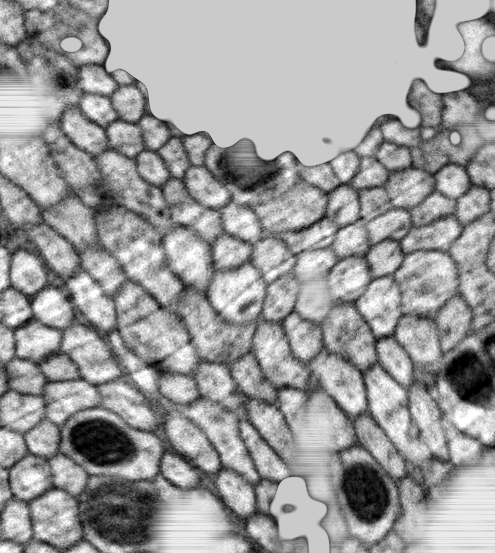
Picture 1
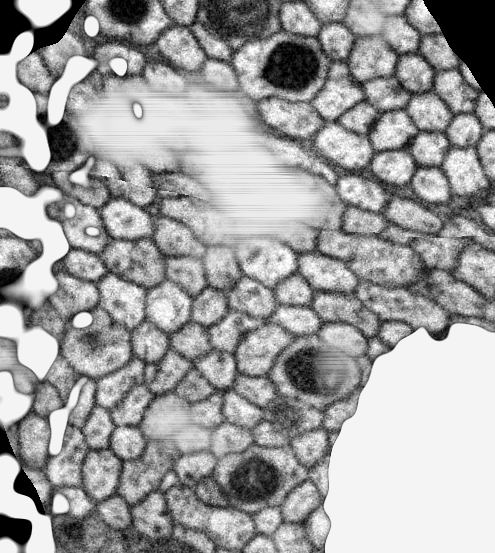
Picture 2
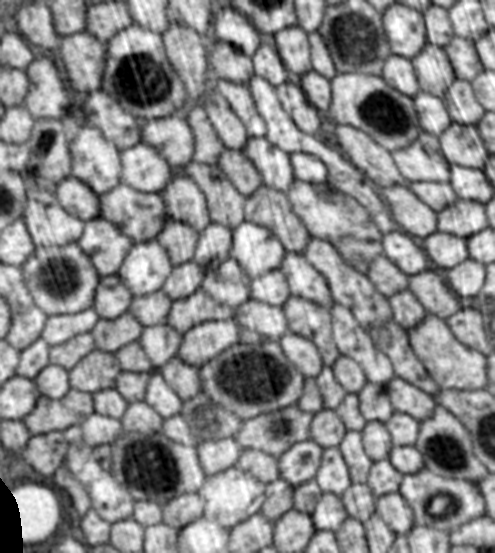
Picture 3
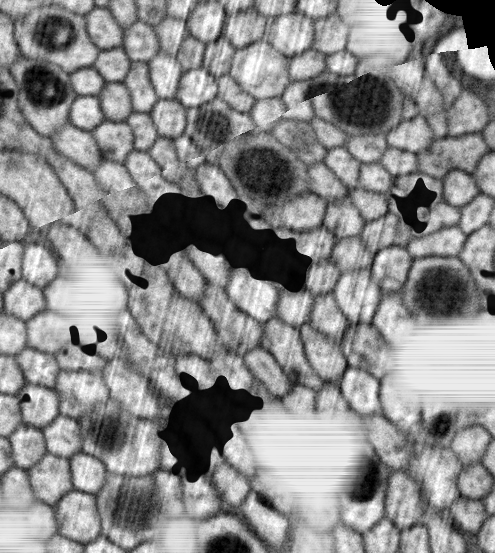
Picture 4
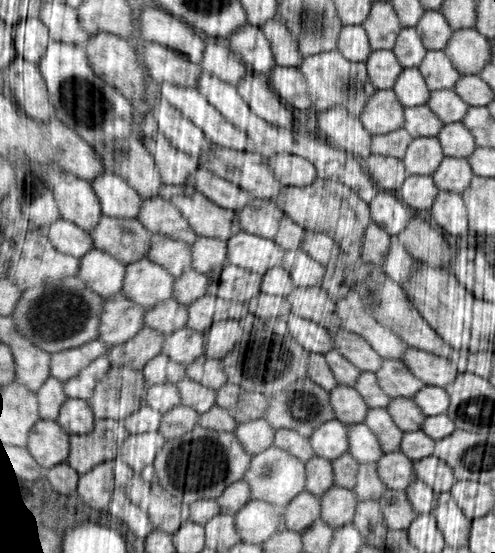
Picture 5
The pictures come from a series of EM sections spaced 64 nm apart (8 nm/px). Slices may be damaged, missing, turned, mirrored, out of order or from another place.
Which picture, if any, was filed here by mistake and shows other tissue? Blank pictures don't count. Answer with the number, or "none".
none

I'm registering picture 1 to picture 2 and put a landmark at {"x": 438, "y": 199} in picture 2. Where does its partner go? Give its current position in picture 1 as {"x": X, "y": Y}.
{"x": 26, "y": 255}

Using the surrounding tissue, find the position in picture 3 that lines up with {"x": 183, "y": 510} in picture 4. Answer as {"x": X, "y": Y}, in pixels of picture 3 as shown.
{"x": 309, "y": 36}

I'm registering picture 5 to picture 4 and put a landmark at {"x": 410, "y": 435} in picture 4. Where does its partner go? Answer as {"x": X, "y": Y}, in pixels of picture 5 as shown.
{"x": 54, "y": 168}

